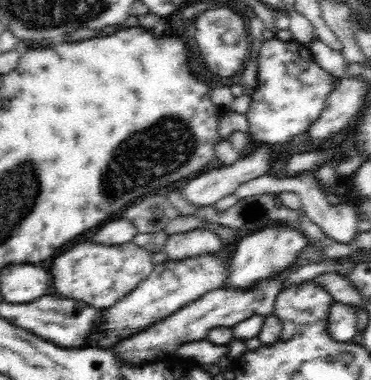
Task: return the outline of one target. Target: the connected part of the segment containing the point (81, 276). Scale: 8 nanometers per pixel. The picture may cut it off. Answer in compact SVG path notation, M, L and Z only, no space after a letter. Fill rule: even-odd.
M134 241L117 245L98 242L78 244L52 262L52 286L56 288L55 295L106 310L150 276L155 265L152 256L154 252L135 244Z

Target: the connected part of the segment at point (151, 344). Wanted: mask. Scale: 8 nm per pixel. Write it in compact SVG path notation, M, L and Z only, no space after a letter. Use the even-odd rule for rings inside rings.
M308 243L302 250L301 254L297 254L295 261L292 261L285 269L275 272L273 275L270 275L268 278L261 280L260 282L254 283L251 287L242 288L242 287L224 287L216 288L212 292L208 291L204 296L194 300L192 304L184 306L182 310L174 312L170 316L156 322L152 325L152 328L148 330L143 330L140 334L134 334L134 336L126 337L125 340L118 341L114 346L114 351L124 359L124 361L130 361L132 363L148 363L155 362L156 360L163 359L166 356L173 354L178 345L195 341L202 340L207 335L207 330L214 328L216 326L227 326L233 327L235 324L246 320L250 316L268 316L273 314L273 308L275 305L275 300L277 294L284 288L284 282L292 276L294 270L300 270L302 266L308 266L308 264L318 264L322 261L325 261L327 256L324 255L324 249L318 245L318 243Z

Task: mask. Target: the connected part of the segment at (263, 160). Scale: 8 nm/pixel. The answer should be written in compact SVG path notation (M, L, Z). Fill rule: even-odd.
M274 145L258 146L238 157L232 164L222 165L197 175L182 189L182 195L196 205L213 205L217 200L236 192L242 184L246 184L246 182L250 182L250 180L254 180L258 176L268 175L268 170L270 170L272 160L274 160L274 154L276 154L274 150L276 150Z

